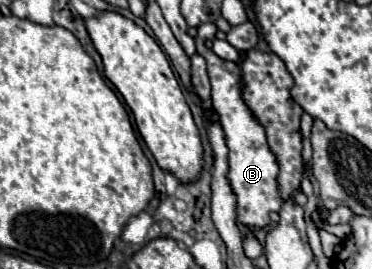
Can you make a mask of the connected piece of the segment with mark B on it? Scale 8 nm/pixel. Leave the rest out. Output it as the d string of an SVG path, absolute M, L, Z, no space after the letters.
M205 23L197 27L195 37L196 50L207 61L207 73L211 79L211 97L213 97L213 109L219 115L219 123L225 133L225 141L229 147L229 185L237 197L237 221L245 225L247 229L263 229L269 225L269 213L279 211L283 201L277 191L277 173L279 165L275 155L271 153L265 129L253 119L253 113L247 109L247 105L241 99L239 89L239 65L231 61L219 59L211 49L205 47L206 34L213 34L209 39L215 39L218 28L214 23Z

